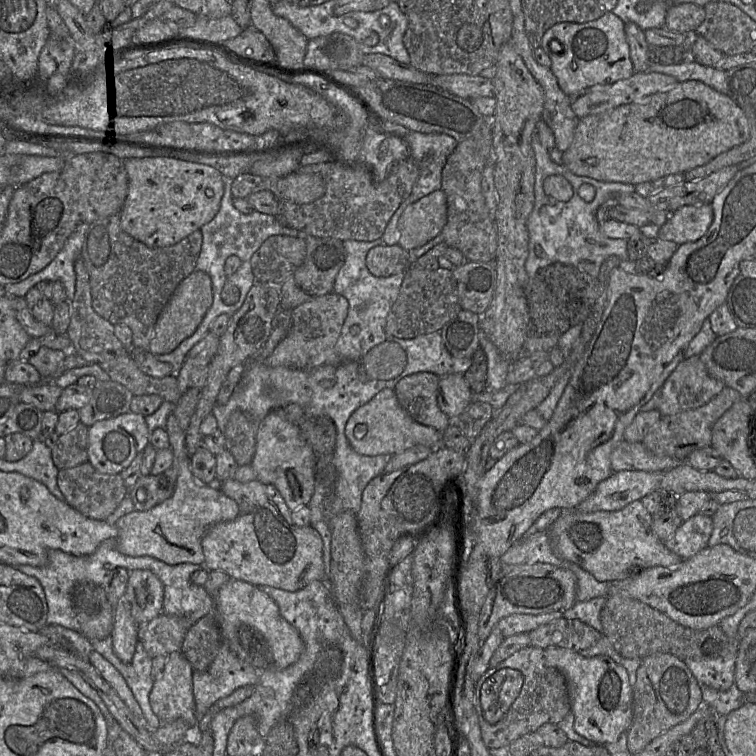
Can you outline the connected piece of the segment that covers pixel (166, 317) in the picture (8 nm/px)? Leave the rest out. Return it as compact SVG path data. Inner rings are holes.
M195 270L179 283L159 315L148 351L153 355L160 355L168 354L175 350L182 341L196 331L212 302L211 277L203 271Z

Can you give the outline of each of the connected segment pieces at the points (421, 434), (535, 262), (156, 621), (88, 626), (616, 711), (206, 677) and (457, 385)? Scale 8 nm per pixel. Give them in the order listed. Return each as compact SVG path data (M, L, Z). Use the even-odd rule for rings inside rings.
M383 389L369 402L356 409L345 426L345 435L353 450L364 456L394 455L415 445L435 448L442 445L442 434L416 422L399 404L393 389Z
M536 131L533 136L533 151L535 155L535 201L527 220L529 246L525 269L528 277L533 278L540 269L556 262L573 265L593 277L598 277L601 265L612 256L619 258L621 262L633 264L629 261L627 240L606 237L601 232L601 224L597 220L596 213L601 205L613 202L617 196L634 192L635 186L626 183L603 182L573 174L563 164L559 165L552 161L550 151L541 144ZM551 175L563 176L571 184L574 194L569 201L551 202L551 198L544 192L543 181ZM583 184L592 185L596 189L595 198L591 202L585 201L578 194Z
M159 614L140 629L140 642L149 657L168 656L181 651L184 637L191 623L179 616Z
M78 581L71 589L71 603L79 622L79 632L89 640L112 636L115 621L115 607L108 601L102 586L91 581Z
M561 648L544 649L547 665L556 668L565 677L574 715L574 730L586 739L600 745L615 742L626 732L633 717L633 690L627 670L608 656L584 657L579 652Z
M221 644L218 654L206 671L193 671L193 695L197 719L202 719L218 700L241 687L255 686L258 679L259 671L239 659L226 645Z
M448 374L440 377L437 402L450 419L455 419L472 403L472 393L463 374Z

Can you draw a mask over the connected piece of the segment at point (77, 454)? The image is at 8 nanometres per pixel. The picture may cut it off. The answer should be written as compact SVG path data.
M79 423L59 436L56 445L52 447L52 459L59 470L88 462L88 432L89 427Z

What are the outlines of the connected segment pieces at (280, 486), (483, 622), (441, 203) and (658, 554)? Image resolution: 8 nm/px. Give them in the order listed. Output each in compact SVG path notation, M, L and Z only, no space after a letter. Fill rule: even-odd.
M276 410L260 422L251 467L257 481L273 485L279 491L290 511L309 504L315 491L316 456L302 438L299 426L287 421Z
M548 563L506 565L491 586L479 614L478 636L482 643L496 624L511 614L544 614L565 611L576 602L576 577L568 569Z
M442 190L409 204L398 220L398 245L415 250L439 234L447 223L447 197Z
M636 500L618 511L596 511L583 513L575 509L563 511L558 519L548 529L548 537L553 552L561 559L573 562L589 572L600 582L623 580L633 573L655 566L676 566L683 559L670 551L652 529L654 516Z

